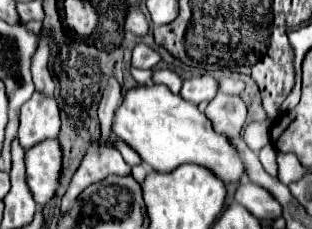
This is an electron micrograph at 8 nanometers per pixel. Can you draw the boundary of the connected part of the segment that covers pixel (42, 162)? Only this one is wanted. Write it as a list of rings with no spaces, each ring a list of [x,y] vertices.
[[[43,140],[25,152],[27,184],[39,206],[45,206],[59,190],[63,150],[57,140]]]

